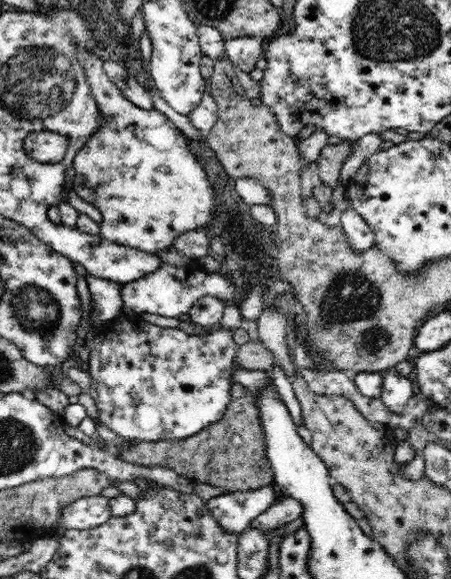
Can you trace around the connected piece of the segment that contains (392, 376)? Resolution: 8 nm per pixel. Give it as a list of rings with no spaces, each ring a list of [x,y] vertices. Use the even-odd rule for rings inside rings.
[[[395,367],[392,368],[382,373],[383,385],[380,397],[383,406],[389,412],[401,414],[408,400],[413,396],[413,383],[407,377],[399,376]]]

